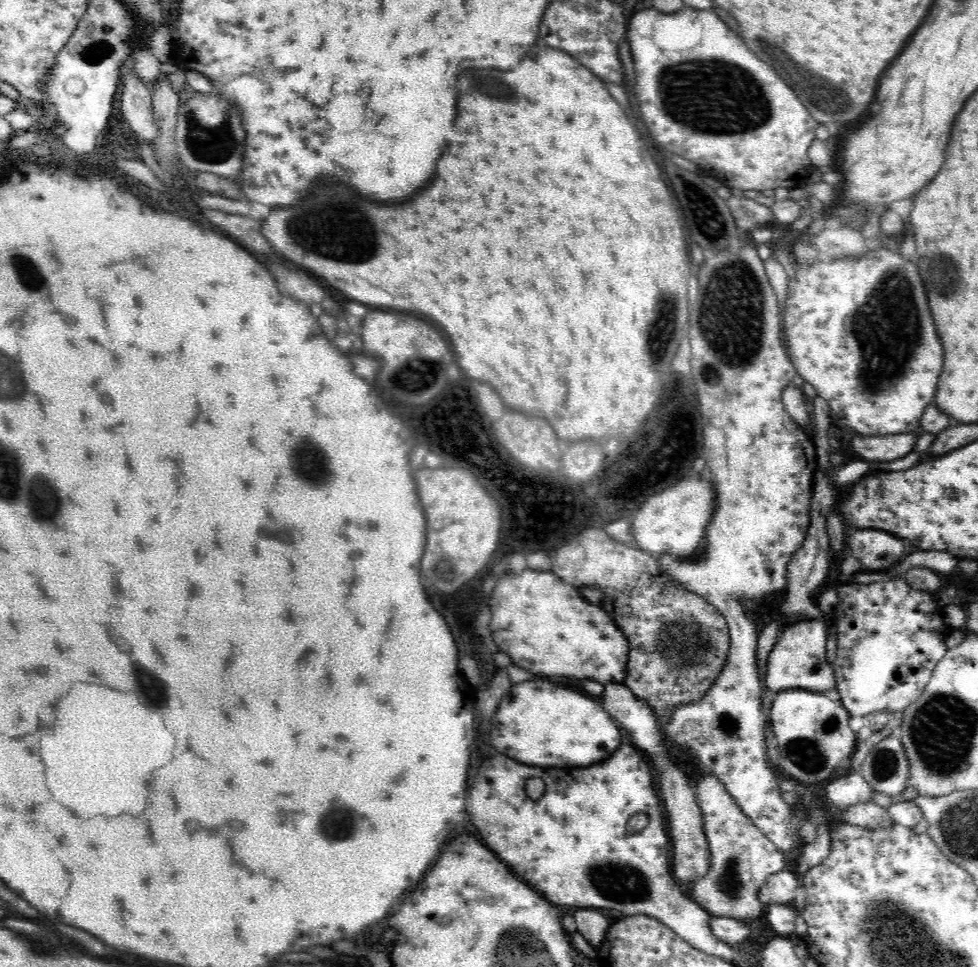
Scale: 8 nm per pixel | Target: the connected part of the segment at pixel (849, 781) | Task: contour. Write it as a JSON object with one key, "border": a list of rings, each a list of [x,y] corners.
{"border":[[[861,772],[844,775],[827,785],[827,797],[832,800],[834,806],[837,806],[838,811],[870,801],[872,793],[872,787]]]}

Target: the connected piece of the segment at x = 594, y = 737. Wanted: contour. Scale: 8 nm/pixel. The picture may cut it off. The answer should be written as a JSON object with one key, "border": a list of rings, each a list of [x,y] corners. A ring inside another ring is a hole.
{"border":[[[526,680],[513,684],[502,696],[502,702],[492,718],[490,740],[492,746],[530,766],[548,768],[578,768],[600,762],[628,738],[617,719],[603,707],[602,702],[584,692],[574,692],[566,686],[548,680]]]}

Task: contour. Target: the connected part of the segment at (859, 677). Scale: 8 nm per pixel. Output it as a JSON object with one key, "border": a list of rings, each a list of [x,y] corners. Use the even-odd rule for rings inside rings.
{"border":[[[905,575],[872,584],[840,584],[837,595],[839,601],[832,610],[838,641],[833,669],[842,706],[850,717],[874,711],[904,712],[925,691],[933,670],[948,652],[945,638],[952,629],[944,621],[942,607],[933,594],[912,588]]]}

